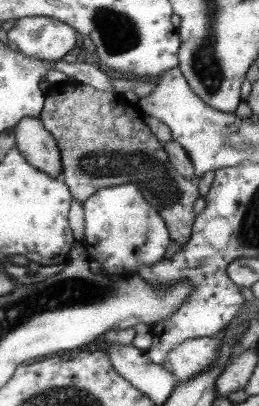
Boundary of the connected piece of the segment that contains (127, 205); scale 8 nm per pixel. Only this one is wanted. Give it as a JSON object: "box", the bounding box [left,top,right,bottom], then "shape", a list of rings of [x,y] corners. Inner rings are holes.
{"box":[82,184,172,277],"shape":[[[135,184],[100,190],[86,200],[83,210],[85,237],[82,242],[90,260],[100,262],[105,274],[111,277],[136,275],[142,267],[159,262],[172,242],[166,221]]]}

